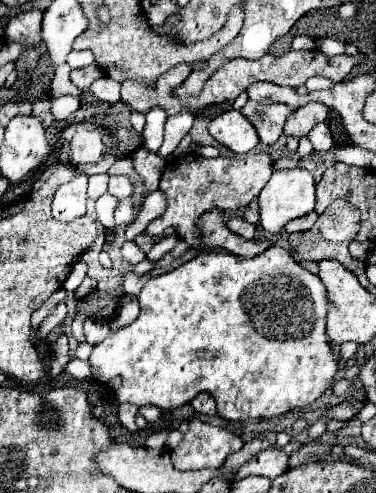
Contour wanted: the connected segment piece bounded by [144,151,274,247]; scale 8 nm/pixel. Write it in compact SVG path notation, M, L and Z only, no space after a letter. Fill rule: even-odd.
M266 151L246 157L216 157L216 159L206 159L200 157L198 153L180 155L166 163L166 169L160 179L160 191L166 193L168 207L164 215L154 219L146 227L144 233L154 237L162 235L164 229L168 227L176 227L180 239L184 239L190 247L194 247L200 243L200 231L196 229L196 219L202 213L214 207L232 213L240 211L258 195L258 191L268 183L272 173L274 173L274 159Z

